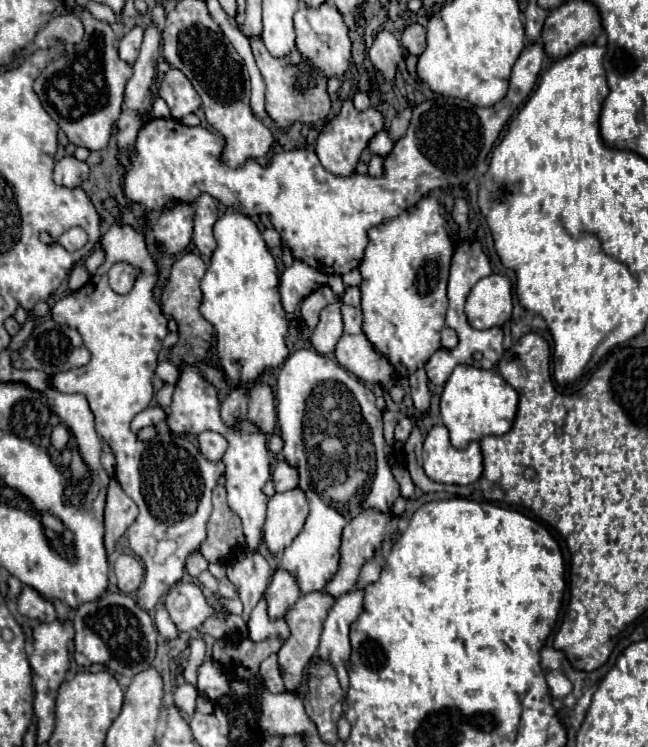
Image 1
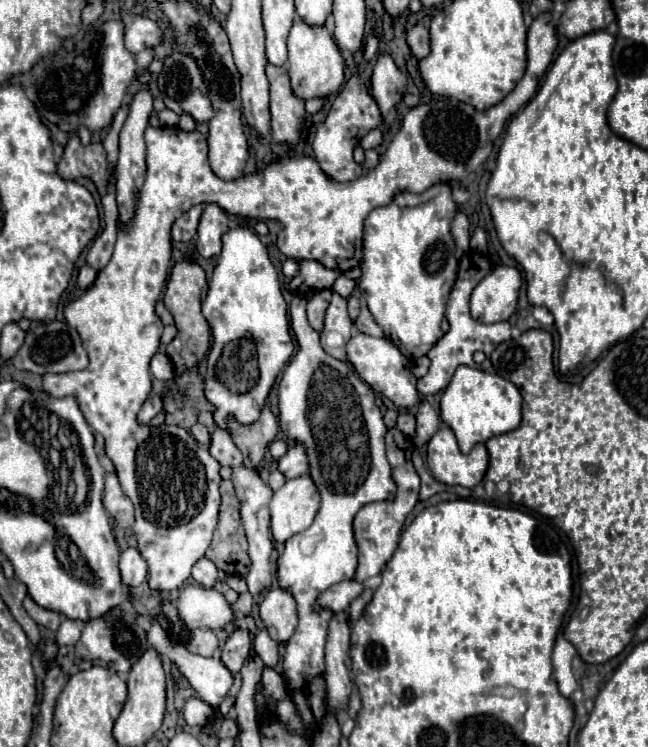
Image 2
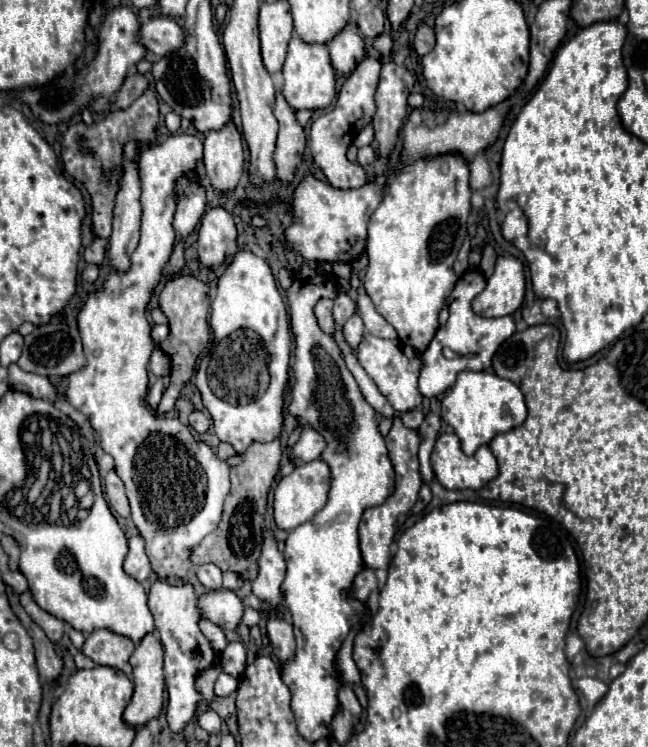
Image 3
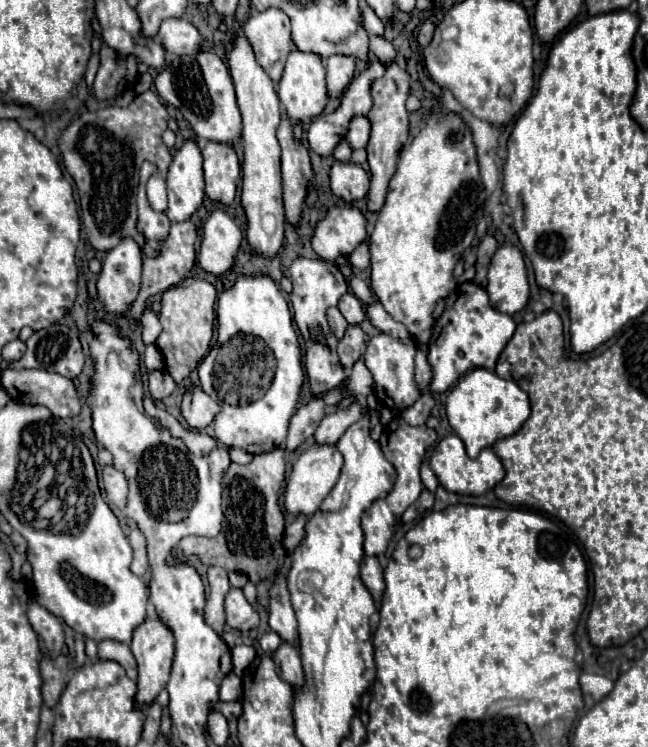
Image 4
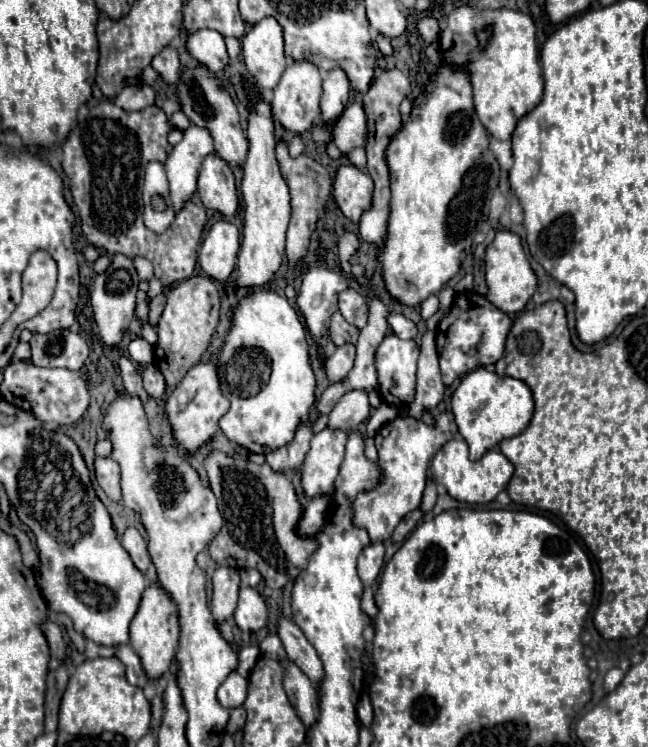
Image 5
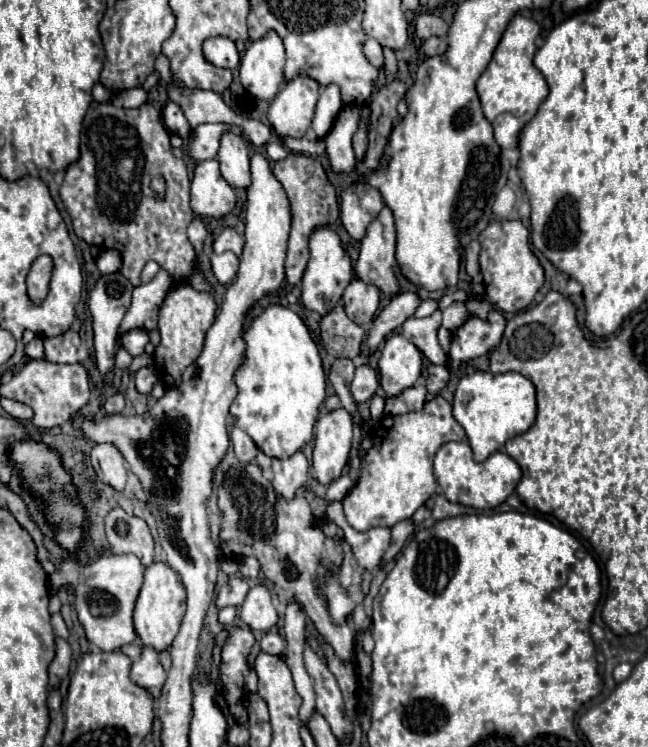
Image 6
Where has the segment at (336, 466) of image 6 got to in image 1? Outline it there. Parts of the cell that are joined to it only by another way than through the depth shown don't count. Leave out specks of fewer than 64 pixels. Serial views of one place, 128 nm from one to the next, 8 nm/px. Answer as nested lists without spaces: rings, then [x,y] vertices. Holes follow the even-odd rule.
[[[300,488],[284,494],[274,494],[268,502],[266,522],[262,528],[262,542],[270,556],[282,554],[282,550],[298,536],[308,516],[308,502]]]

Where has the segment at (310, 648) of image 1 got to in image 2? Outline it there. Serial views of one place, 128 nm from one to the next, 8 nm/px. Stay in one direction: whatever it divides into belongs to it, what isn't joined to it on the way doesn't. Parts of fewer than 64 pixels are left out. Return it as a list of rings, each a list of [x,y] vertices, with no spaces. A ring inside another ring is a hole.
[[[346,580],[346,582],[334,584],[324,594],[318,596],[318,608],[326,608],[326,610],[332,610],[332,612],[340,614],[340,612],[344,612],[350,606],[350,602],[360,592],[362,592],[362,584],[358,584],[354,580]]]

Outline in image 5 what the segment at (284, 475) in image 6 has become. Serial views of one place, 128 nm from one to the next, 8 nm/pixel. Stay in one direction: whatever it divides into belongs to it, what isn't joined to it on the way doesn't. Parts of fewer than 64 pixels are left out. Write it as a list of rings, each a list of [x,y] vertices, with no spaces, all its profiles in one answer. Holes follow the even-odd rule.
[[[304,422],[296,428],[296,436],[290,444],[286,444],[284,448],[278,448],[270,454],[266,454],[266,462],[278,470],[278,472],[284,472],[284,470],[292,470],[292,468],[300,468],[302,462],[304,462],[304,456],[310,448],[310,438],[312,438],[312,424],[314,422]]]

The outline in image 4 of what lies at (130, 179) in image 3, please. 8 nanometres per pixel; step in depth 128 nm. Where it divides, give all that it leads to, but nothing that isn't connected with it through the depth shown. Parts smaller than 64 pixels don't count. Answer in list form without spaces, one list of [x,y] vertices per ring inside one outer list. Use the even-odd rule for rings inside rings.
[[[126,236],[112,248],[98,276],[98,298],[104,308],[114,314],[124,314],[136,300],[142,280],[142,252],[136,240]]]

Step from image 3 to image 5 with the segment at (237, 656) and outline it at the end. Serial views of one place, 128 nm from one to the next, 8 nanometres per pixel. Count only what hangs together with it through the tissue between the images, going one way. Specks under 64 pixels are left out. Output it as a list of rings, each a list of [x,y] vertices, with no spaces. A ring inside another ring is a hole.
[[[254,643],[244,646],[240,652],[238,652],[238,668],[236,668],[236,672],[240,672],[240,676],[248,676],[248,672],[252,670],[252,666],[256,664],[256,660],[258,660],[258,656],[260,656],[260,650],[258,650],[258,646]]]

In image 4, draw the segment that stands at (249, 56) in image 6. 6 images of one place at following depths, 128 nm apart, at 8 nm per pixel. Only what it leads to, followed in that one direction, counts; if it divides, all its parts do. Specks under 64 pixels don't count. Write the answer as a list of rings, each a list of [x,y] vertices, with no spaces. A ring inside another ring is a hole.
[[[268,8],[264,12],[254,12],[246,22],[244,32],[254,48],[256,60],[266,70],[266,74],[278,82],[290,54],[290,20],[280,8]]]

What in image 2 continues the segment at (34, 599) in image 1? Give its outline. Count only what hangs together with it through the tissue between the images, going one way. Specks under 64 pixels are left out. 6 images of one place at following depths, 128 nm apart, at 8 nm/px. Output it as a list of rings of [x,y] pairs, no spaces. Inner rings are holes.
[[[30,596],[24,598],[24,608],[26,608],[28,616],[30,616],[36,624],[46,626],[46,628],[50,628],[52,632],[58,630],[60,622],[62,622],[62,616],[60,616],[58,612],[54,612],[54,610],[46,610],[46,608],[40,608]]]

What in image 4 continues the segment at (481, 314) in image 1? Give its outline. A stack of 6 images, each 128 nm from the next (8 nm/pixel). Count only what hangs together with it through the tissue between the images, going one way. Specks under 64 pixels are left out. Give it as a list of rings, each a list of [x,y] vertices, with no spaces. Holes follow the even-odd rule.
[[[502,244],[492,256],[488,270],[488,286],[490,304],[498,312],[516,314],[520,312],[530,296],[524,256],[518,248],[510,244]]]

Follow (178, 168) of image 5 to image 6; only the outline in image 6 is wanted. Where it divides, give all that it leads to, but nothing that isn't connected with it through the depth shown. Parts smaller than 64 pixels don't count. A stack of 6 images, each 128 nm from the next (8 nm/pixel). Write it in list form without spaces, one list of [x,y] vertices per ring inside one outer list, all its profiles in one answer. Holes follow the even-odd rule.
[[[200,124],[200,128],[196,128],[196,132],[190,132],[188,144],[186,144],[186,154],[190,160],[194,160],[196,164],[214,158],[218,154],[220,148],[220,134],[224,130],[228,130],[228,124]]]

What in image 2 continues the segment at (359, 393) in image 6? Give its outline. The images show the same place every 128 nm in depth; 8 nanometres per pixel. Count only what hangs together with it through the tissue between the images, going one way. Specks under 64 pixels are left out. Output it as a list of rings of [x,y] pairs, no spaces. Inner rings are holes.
[[[292,444],[284,458],[278,460],[278,470],[286,476],[286,480],[302,476],[308,472],[308,458],[306,450],[300,444]]]

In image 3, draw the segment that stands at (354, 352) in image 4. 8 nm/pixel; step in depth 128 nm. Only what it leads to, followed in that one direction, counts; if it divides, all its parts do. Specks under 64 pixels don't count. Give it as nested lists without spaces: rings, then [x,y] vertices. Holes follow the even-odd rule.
[[[354,312],[348,322],[344,324],[344,336],[346,336],[346,342],[356,350],[356,346],[360,344],[362,340],[362,334],[364,334],[364,324],[360,320],[360,316]]]

